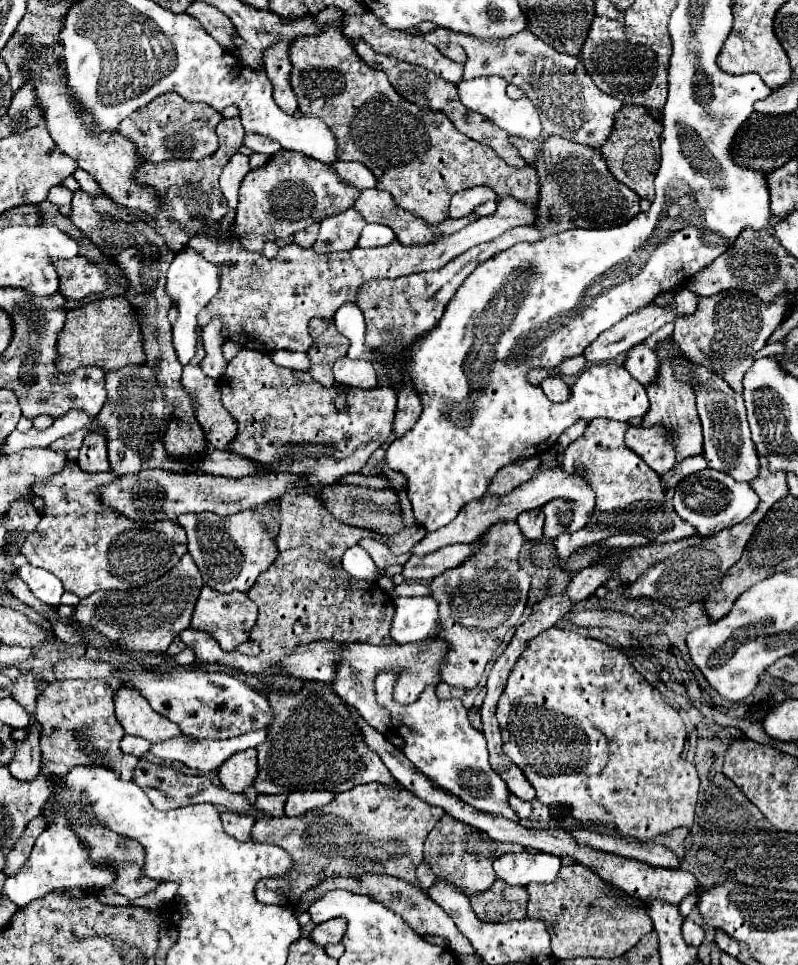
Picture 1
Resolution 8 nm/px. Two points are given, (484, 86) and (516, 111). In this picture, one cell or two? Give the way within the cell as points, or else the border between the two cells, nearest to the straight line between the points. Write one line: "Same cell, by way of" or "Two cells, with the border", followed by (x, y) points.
Same cell, by way of (492, 102)

